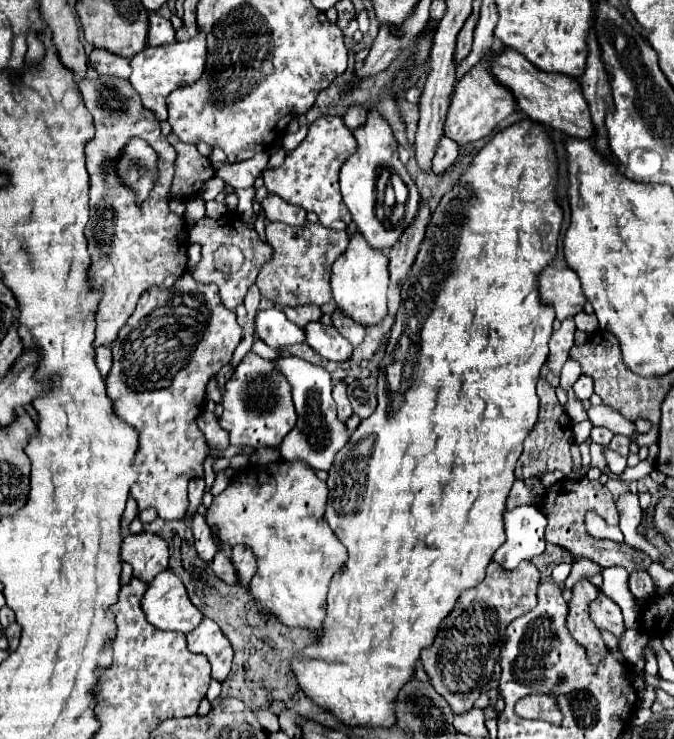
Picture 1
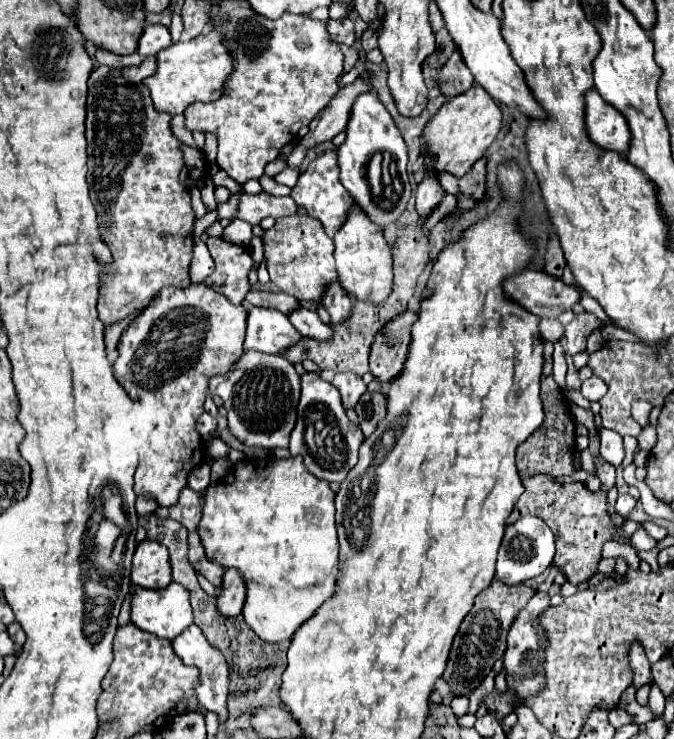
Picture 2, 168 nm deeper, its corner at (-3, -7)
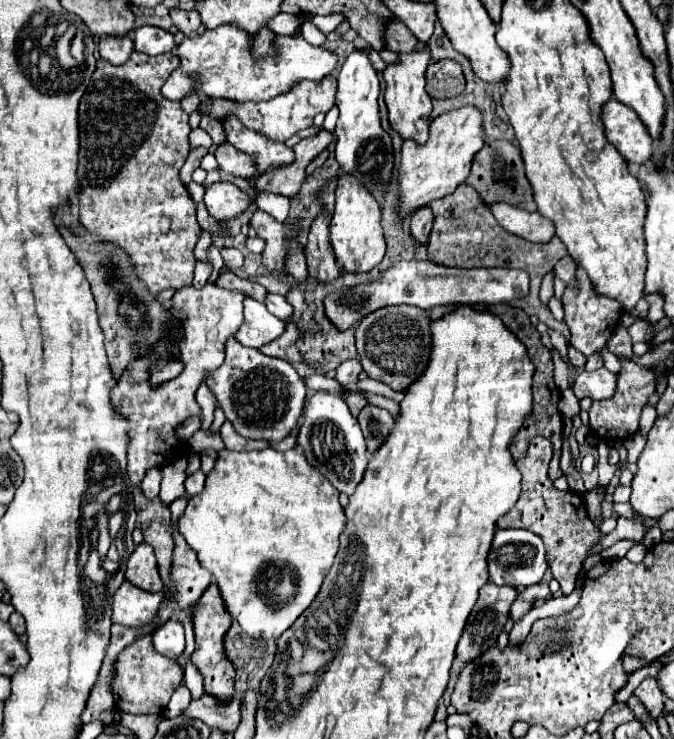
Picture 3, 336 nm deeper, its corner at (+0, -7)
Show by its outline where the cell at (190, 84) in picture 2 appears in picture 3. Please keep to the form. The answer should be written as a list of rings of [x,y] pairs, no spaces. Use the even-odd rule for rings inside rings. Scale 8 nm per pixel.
[[[223,24],[215,30],[207,30],[199,38],[185,38],[183,44],[175,46],[181,66],[165,82],[165,98],[179,102],[191,90],[197,90],[199,96],[227,98],[233,102],[261,102],[279,96],[281,92],[289,92],[301,80],[321,82],[337,70],[337,54],[325,50],[323,46],[311,46],[303,36],[275,36],[273,46],[277,48],[277,54],[253,58],[253,36],[255,34],[235,24]],[[189,72],[199,72],[199,80],[189,80]]]

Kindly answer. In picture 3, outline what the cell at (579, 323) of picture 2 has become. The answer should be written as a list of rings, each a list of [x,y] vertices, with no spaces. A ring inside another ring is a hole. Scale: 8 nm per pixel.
[[[577,268],[575,280],[565,288],[565,294],[561,300],[563,300],[563,308],[565,308],[563,322],[569,326],[569,332],[571,332],[569,344],[575,346],[585,356],[591,356],[591,354],[603,350],[623,316],[621,304],[613,298],[599,294],[599,292],[593,292],[593,284],[583,268]]]

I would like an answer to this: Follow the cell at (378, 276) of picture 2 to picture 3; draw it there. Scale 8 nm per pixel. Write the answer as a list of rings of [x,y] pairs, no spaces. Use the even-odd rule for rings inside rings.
[[[341,174],[335,190],[335,214],[331,220],[331,244],[337,262],[347,272],[369,272],[385,256],[381,210],[373,194],[351,174]]]

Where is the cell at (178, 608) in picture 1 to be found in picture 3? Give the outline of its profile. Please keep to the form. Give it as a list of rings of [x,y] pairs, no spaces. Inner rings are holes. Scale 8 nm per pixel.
[[[125,580],[113,594],[111,620],[115,624],[139,628],[149,624],[153,616],[157,616],[159,606],[161,606],[161,594],[145,592]]]

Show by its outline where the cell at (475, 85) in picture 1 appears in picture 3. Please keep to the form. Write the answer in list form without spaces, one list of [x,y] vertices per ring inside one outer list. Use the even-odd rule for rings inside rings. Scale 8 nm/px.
[[[465,106],[459,110],[445,112],[431,120],[429,126],[429,140],[421,146],[417,144],[403,144],[401,148],[401,166],[399,166],[399,204],[397,204],[397,218],[405,220],[415,210],[429,206],[429,202],[439,200],[455,192],[459,184],[463,184],[471,170],[473,154],[483,148],[483,114],[473,108]]]

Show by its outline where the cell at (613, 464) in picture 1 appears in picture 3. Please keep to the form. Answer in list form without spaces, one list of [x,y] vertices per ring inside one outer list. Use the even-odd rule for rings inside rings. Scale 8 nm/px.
[[[567,388],[567,390],[563,390],[563,396],[561,396],[561,400],[559,400],[559,412],[563,414],[563,416],[575,416],[575,414],[579,414],[579,400],[577,400],[577,396],[573,394],[573,390],[571,388]]]

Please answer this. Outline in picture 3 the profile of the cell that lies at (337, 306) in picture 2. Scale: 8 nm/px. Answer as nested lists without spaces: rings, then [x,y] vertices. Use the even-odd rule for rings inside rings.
[[[323,210],[317,214],[309,230],[309,242],[305,246],[309,276],[313,276],[315,280],[323,284],[329,280],[335,280],[341,274],[335,264],[335,254],[333,254],[331,240],[329,240],[331,218],[333,214],[329,210]]]

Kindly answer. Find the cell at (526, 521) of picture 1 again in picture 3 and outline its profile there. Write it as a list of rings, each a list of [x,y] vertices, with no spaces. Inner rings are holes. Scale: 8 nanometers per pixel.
[[[515,528],[497,530],[487,556],[487,564],[489,564],[489,580],[497,586],[505,584],[513,588],[527,588],[531,584],[539,584],[547,570],[543,540],[537,538],[537,534],[525,532],[525,530],[515,530]]]

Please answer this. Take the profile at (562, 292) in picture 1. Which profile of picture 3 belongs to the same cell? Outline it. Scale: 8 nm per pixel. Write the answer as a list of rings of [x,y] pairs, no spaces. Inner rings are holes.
[[[409,260],[397,262],[385,270],[385,274],[377,280],[363,282],[357,286],[343,286],[325,296],[325,316],[337,330],[347,330],[357,326],[367,314],[397,304],[411,304],[417,308],[433,308],[441,304],[501,304],[527,296],[529,292],[529,274],[525,270],[509,270],[509,268],[445,268],[437,266],[429,260]]]

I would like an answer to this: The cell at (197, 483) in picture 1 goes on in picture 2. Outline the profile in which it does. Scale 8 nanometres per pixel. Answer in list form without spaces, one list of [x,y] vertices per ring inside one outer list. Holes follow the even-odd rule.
[[[208,464],[196,466],[188,476],[188,486],[194,492],[204,492],[208,488],[208,484],[210,484],[210,466]]]

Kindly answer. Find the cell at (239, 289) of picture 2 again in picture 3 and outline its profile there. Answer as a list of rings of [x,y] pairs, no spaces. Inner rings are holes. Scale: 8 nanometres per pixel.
[[[223,248],[223,250],[221,250],[221,256],[223,256],[225,264],[227,264],[231,270],[237,270],[237,268],[243,266],[243,256],[241,256],[241,252],[235,250],[235,248]]]

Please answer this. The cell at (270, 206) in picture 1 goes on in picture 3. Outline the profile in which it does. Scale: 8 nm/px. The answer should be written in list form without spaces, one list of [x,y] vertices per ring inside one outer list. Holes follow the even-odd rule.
[[[219,180],[205,188],[203,202],[211,216],[225,222],[243,214],[243,210],[249,204],[249,196],[243,190],[239,190],[235,184]]]

